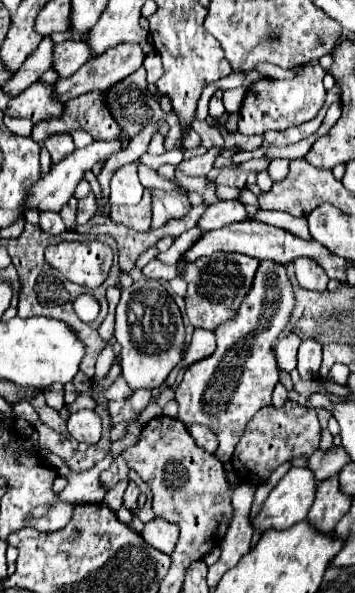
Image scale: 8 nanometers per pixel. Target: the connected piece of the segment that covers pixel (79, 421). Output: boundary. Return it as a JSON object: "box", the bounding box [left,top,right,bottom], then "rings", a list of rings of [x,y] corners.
{"box":[67,410,101,444],"rings":[[[95,410],[73,412],[67,420],[67,428],[77,442],[97,444],[97,440],[101,438],[101,418]]]}

